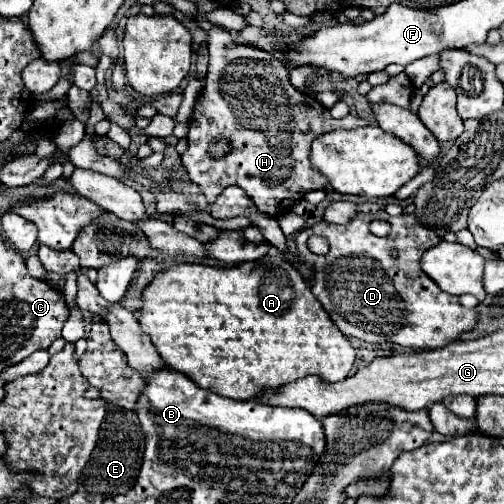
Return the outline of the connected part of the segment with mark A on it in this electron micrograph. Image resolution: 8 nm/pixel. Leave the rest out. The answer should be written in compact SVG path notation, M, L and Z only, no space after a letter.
M197 262L171 264L167 270L155 274L141 292L141 308L137 310L139 324L151 336L151 342L169 368L187 374L201 388L219 396L249 400L263 388L287 384L309 374L317 374L327 382L347 378L355 362L355 350L349 338L323 312L323 306L315 300L299 270L295 270L297 274L293 278L285 272L281 276L275 272L259 262L243 262L227 268Z

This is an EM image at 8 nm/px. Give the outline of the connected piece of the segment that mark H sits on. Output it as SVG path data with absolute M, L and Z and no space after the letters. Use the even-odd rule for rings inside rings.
M199 18L199 26L207 30L209 72L207 72L207 86L203 90L203 98L199 96L195 110L191 114L191 120L189 120L189 126L191 126L189 134L187 134L189 146L181 156L183 164L187 166L191 182L201 186L201 194L205 194L209 204L215 202L215 198L221 194L221 190L225 186L235 184L235 186L243 188L247 192L247 196L253 198L255 206L261 212L265 212L267 216L279 218L285 212L289 212L289 206L295 200L303 198L311 190L323 190L327 186L327 178L319 176L309 164L311 140L323 132L331 132L331 130L339 130L339 128L351 130L351 128L367 126L367 122L353 114L347 114L341 120L331 118L331 114L325 106L321 106L313 98L303 96L303 92L299 92L297 88L291 86L287 66L279 58L275 58L273 52L267 52L267 50L261 50L255 46L237 44L225 28L213 26L205 18ZM219 138L225 138L229 142L229 152L221 158L213 158L209 154L209 146Z

